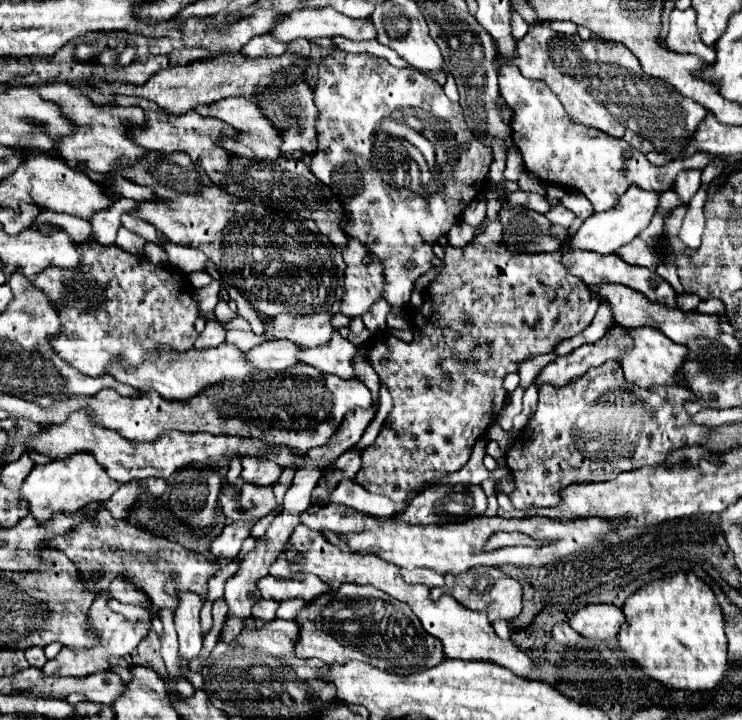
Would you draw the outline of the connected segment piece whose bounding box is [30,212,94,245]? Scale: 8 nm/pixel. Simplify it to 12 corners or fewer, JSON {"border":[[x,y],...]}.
{"border":[[41,212],[30,228],[52,224],[72,235],[76,243],[90,245],[90,223],[74,216]]}

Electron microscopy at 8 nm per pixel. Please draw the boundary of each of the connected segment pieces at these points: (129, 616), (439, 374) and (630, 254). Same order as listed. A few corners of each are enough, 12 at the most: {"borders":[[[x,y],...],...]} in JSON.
{"borders":[[[108,601],[126,621],[150,621],[150,611],[138,605]],[[498,219],[446,245],[414,343],[372,367],[394,407],[356,481],[466,465],[504,375],[600,305]],[[640,237],[618,249],[626,263],[656,271],[658,253]]]}

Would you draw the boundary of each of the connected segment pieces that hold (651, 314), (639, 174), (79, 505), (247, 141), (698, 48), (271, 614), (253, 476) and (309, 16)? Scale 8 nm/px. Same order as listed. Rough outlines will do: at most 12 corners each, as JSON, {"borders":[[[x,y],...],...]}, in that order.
{"borders":[[[590,285],[618,325],[686,345],[720,337],[720,317],[668,309],[624,285]],[[498,67],[526,171],[608,211],[630,185],[662,193],[696,151],[656,167],[624,139],[576,125],[560,99]],[[90,453],[36,465],[22,483],[44,523],[110,499],[118,483]],[[250,97],[198,105],[204,117],[242,131],[222,141],[230,153],[256,161],[304,161],[282,153],[280,129]],[[674,9],[662,45],[708,63],[716,57],[698,35],[696,13]],[[260,599],[252,607],[256,625],[264,625],[276,617],[278,603]],[[244,457],[240,477],[272,485],[282,467],[274,461]],[[332,7],[292,11],[270,29],[280,41],[376,39],[370,19]]]}

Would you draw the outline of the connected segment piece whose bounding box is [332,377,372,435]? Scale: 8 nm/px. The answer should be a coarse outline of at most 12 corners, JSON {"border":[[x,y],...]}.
{"border":[[358,379],[332,385],[332,435],[346,413],[372,405],[368,387]]}

